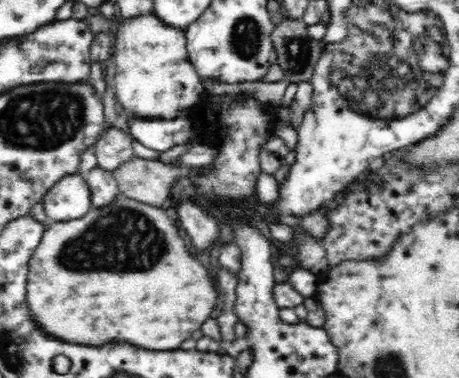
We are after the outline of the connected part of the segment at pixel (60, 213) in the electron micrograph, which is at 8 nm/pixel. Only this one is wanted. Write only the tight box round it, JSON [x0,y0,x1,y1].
[42,173,93,225]

